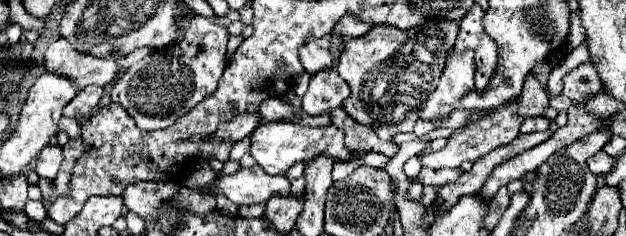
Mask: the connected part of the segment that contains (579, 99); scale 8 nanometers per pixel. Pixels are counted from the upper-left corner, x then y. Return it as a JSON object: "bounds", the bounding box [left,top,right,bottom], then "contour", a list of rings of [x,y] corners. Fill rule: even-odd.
{"bounds":[564,63,602,103],"contour":[[[582,63],[576,69],[572,69],[570,73],[564,75],[564,95],[570,97],[574,103],[584,103],[584,99],[588,95],[596,95],[602,93],[602,81],[596,73],[596,69],[592,67],[592,63]]]}

